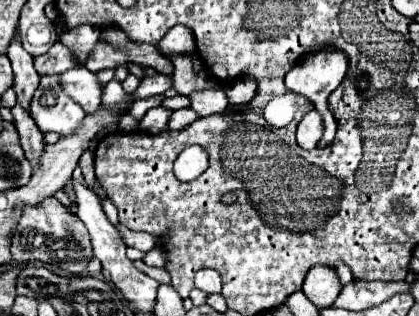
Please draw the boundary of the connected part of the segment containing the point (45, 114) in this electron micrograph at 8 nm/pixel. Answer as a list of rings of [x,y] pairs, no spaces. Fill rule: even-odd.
[[[57,76],[41,78],[33,94],[29,112],[41,132],[57,132],[61,138],[71,136],[85,118],[83,108],[71,102],[71,98],[67,98],[67,94],[59,90]]]

